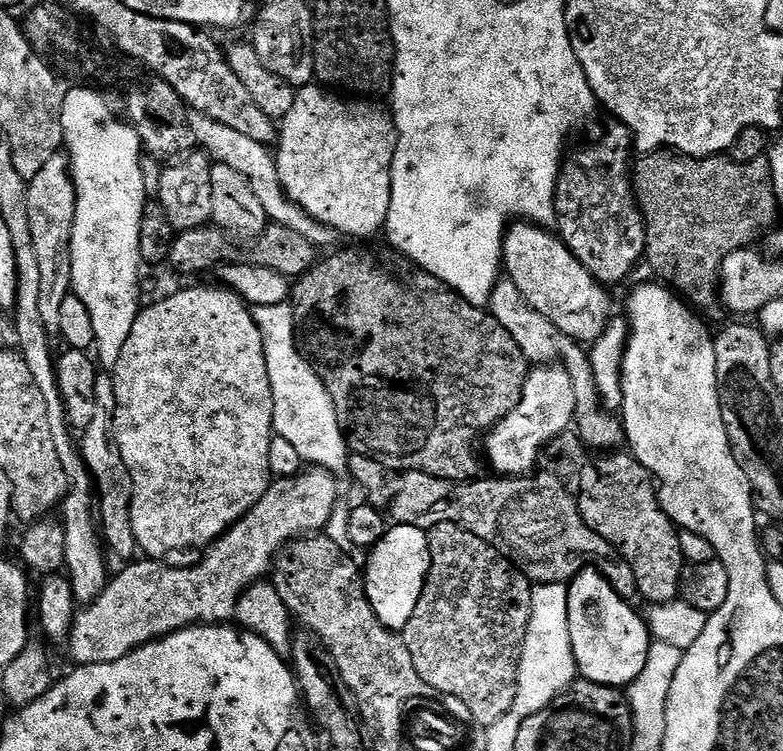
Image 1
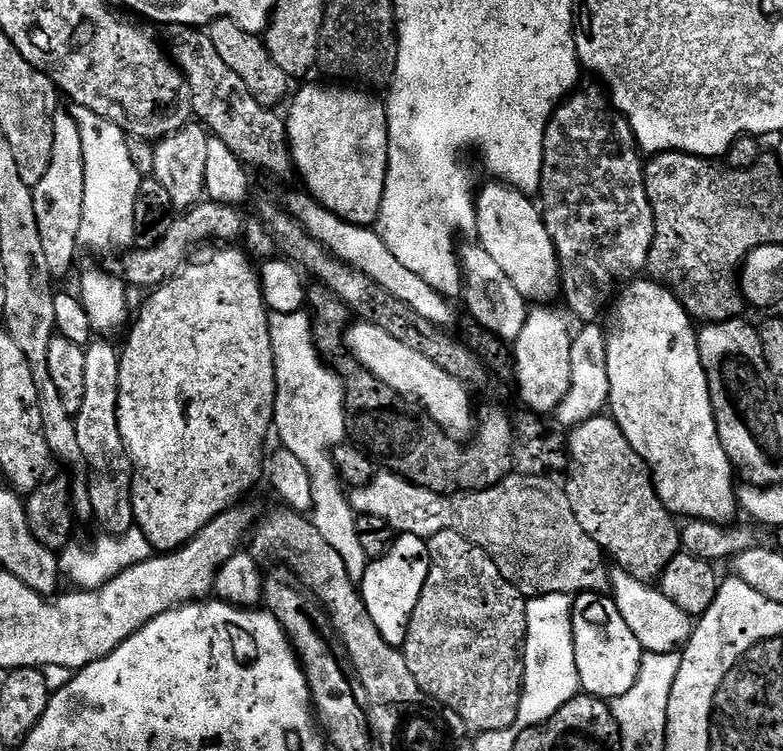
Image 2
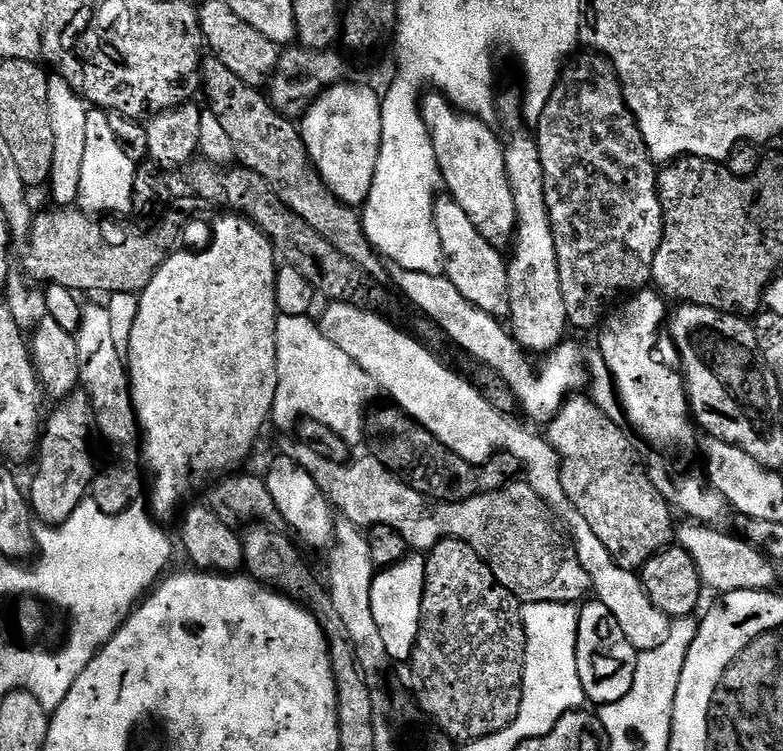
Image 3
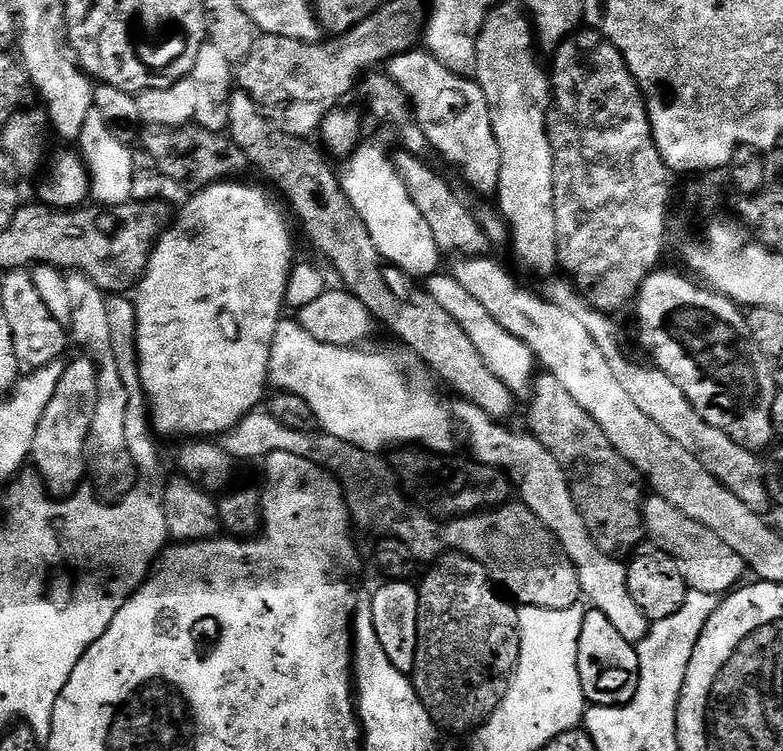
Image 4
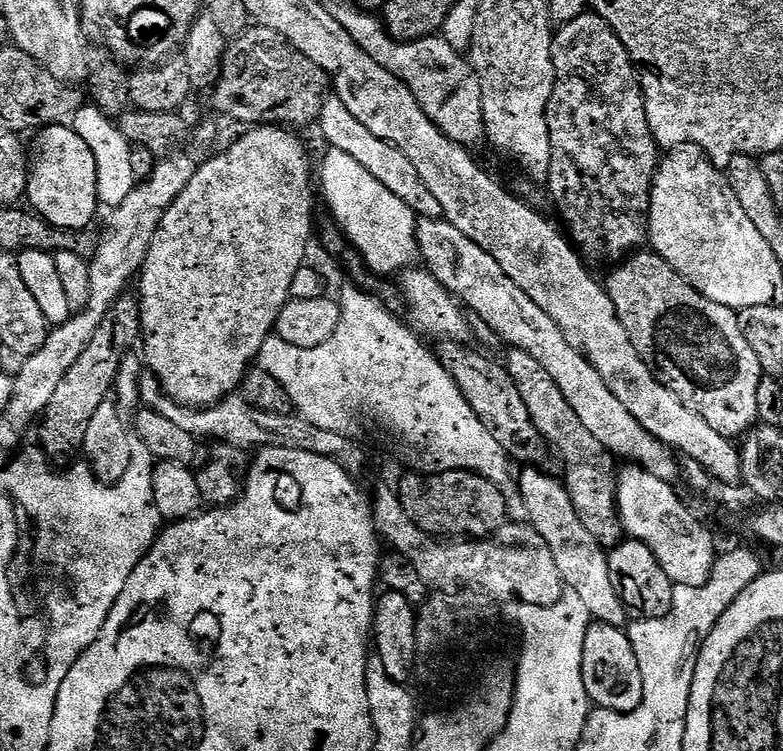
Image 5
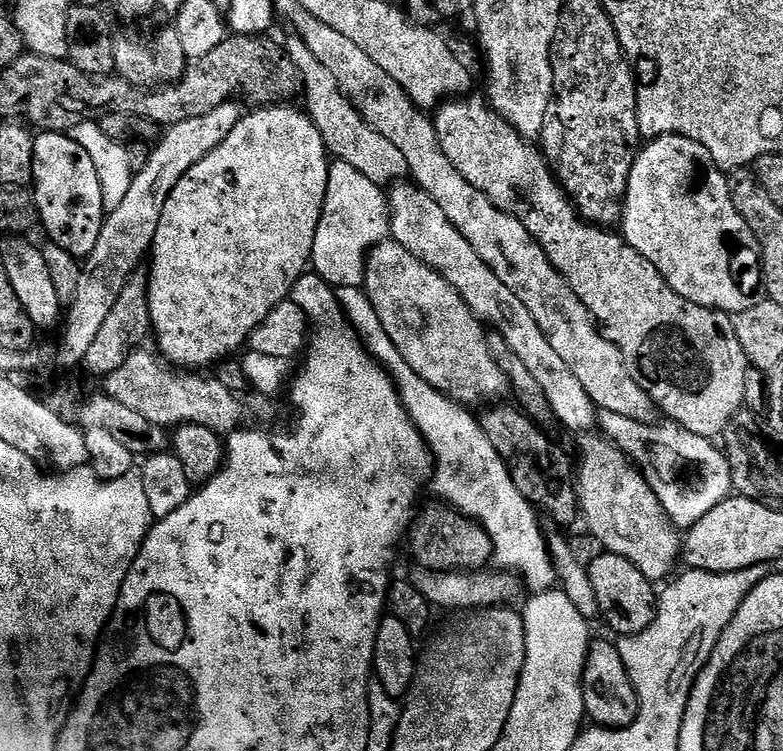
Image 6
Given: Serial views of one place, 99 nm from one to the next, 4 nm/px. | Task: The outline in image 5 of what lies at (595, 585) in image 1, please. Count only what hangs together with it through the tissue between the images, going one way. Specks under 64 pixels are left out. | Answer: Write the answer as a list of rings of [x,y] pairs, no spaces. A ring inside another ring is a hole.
[[[593,622],[586,630],[586,642],[582,642],[582,678],[586,686],[589,701],[596,708],[605,708],[611,712],[633,712],[642,702],[642,670],[638,670],[638,654],[630,642],[624,628],[615,628],[609,624]]]

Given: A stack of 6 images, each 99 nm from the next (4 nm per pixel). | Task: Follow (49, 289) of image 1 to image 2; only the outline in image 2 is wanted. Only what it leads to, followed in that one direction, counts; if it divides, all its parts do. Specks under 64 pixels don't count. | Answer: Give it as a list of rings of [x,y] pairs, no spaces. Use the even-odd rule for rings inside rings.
[[[57,111],[54,118],[54,154],[50,154],[50,166],[42,177],[42,182],[32,189],[34,198],[34,218],[38,218],[38,234],[42,238],[42,251],[46,253],[46,266],[50,266],[50,274],[54,278],[64,276],[72,268],[76,260],[76,248],[80,244],[82,230],[82,202],[86,198],[86,162],[82,154],[82,130],[78,130],[78,122],[71,111]]]

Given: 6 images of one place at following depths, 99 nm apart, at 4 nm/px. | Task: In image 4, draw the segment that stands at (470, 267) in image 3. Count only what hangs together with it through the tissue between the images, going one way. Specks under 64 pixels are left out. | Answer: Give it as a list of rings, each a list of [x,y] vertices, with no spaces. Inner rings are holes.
[[[407,150],[401,153],[401,156],[397,155],[394,160],[396,170],[404,180],[414,206],[418,206],[422,218],[426,218],[426,226],[430,226],[430,234],[434,234],[434,242],[440,247],[441,253],[460,252],[456,254],[464,258],[483,257],[487,253],[484,251],[490,248],[490,241],[477,217],[476,220],[472,217],[451,186],[430,165],[423,164],[419,155]]]

